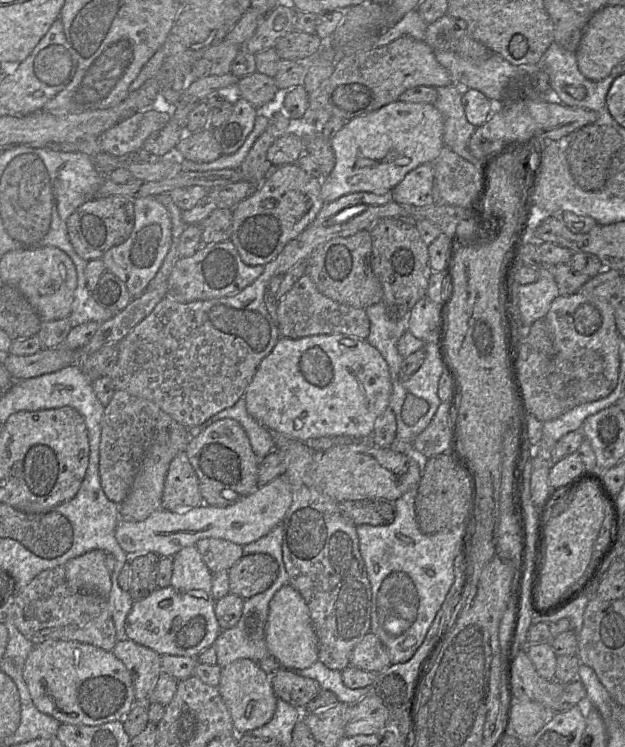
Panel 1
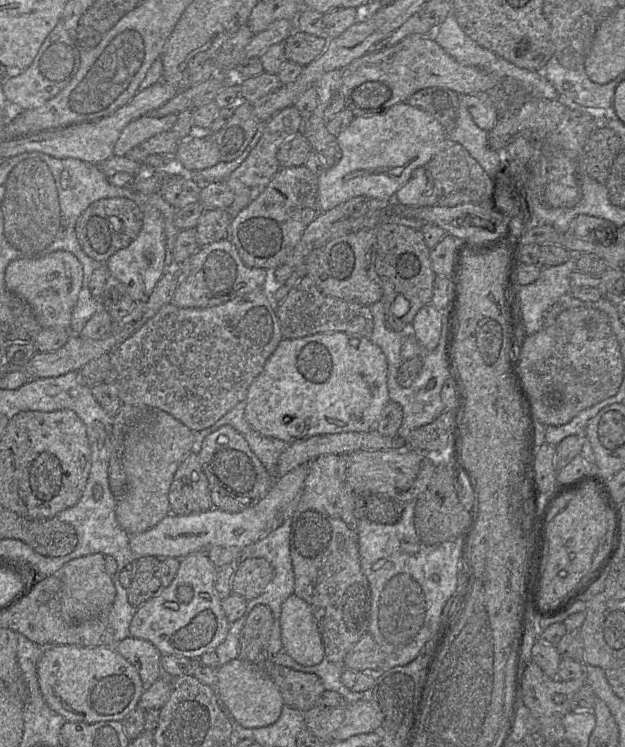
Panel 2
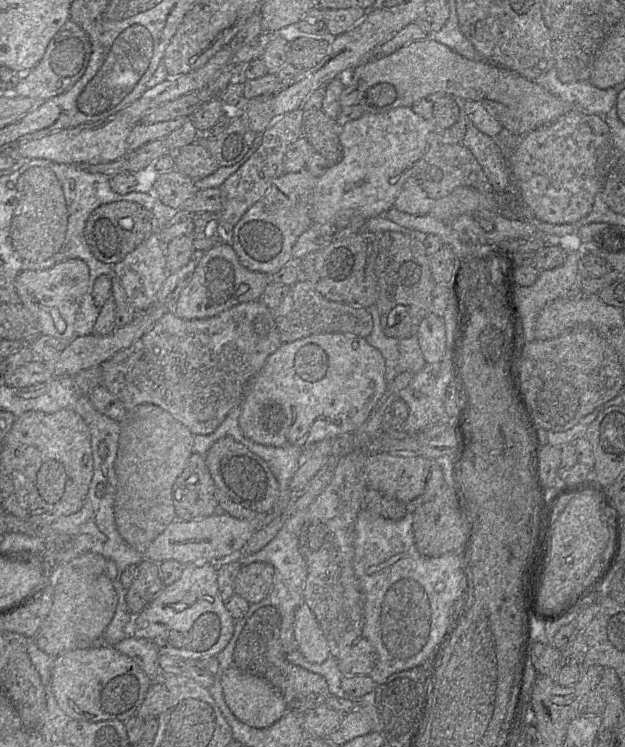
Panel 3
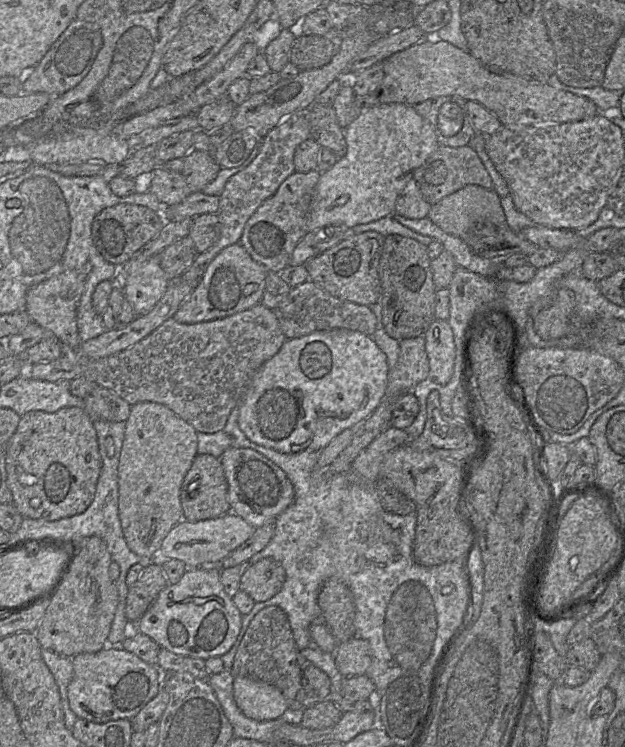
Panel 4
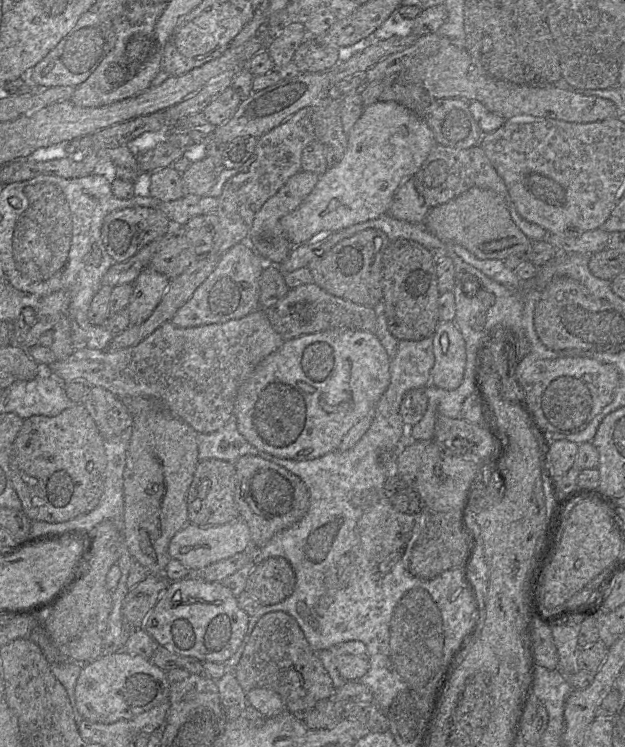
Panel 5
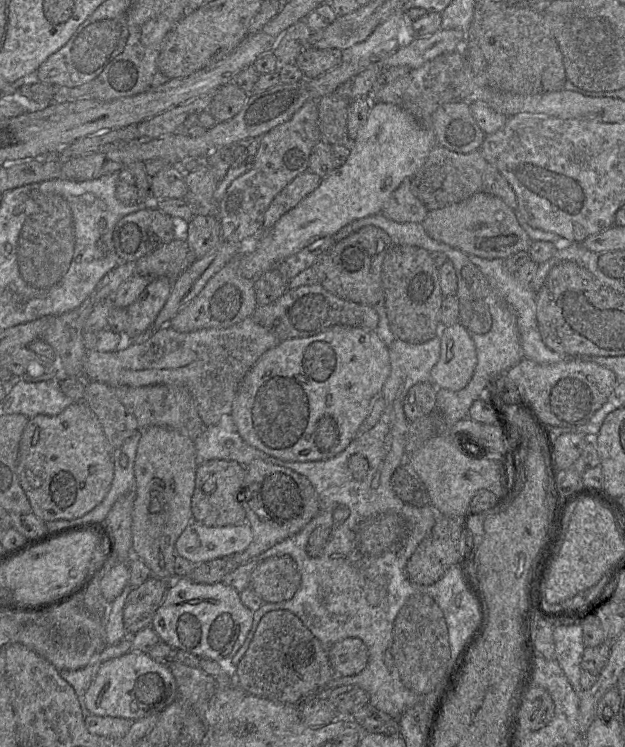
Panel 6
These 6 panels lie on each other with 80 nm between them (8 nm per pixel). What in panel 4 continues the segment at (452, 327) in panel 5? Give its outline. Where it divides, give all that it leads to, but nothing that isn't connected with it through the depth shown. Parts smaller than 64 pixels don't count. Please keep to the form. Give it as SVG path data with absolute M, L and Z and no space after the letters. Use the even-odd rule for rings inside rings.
M435 319L424 338L429 361L428 378L438 385L446 385L454 373L456 346L453 331L447 321Z

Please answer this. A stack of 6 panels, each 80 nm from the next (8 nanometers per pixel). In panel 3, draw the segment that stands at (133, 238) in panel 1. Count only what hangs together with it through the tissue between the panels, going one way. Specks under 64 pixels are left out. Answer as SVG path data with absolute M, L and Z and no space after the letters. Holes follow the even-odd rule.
M158 232L151 234L122 261L116 263L112 272L112 277L120 282L136 311L146 311L154 303L156 294L167 276L165 245L160 240Z

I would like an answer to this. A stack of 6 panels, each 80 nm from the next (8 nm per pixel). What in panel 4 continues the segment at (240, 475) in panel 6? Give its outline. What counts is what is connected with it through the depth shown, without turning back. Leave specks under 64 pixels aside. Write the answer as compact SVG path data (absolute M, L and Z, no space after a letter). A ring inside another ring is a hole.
M197 454L187 472L180 491L184 520L198 522L217 518L231 512L228 500L228 483L219 458Z

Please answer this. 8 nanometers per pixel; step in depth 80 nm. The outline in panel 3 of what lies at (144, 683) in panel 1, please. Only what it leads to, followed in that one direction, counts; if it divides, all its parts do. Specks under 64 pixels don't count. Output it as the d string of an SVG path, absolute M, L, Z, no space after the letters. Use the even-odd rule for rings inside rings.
M127 636L115 646L115 649L130 657L151 681L160 679L161 671L158 665L160 653L154 642L146 638Z

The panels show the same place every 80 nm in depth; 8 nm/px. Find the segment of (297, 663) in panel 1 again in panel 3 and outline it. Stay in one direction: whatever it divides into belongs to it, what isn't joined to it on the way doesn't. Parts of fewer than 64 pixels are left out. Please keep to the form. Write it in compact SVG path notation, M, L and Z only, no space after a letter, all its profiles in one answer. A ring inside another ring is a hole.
M305 602L295 611L294 637L297 650L307 661L320 664L330 656L323 631Z

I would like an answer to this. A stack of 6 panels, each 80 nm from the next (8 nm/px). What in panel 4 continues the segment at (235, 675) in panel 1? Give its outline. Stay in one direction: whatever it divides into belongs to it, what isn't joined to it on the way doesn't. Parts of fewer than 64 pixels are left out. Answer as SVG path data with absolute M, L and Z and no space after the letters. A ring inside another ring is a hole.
M235 677L233 695L238 708L247 718L258 722L289 718L287 702L275 686Z

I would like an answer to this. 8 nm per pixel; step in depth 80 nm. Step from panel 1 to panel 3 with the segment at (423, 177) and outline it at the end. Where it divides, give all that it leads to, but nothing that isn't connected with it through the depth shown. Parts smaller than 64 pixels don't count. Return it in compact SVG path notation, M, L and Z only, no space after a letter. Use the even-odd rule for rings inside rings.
M415 176L409 177L399 192L394 207L413 216L429 215L435 200L429 198Z

